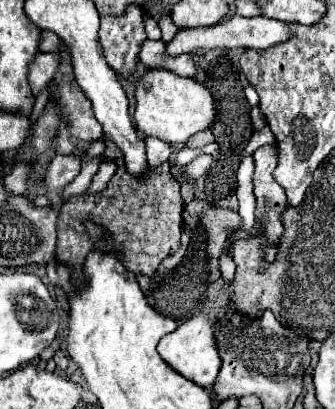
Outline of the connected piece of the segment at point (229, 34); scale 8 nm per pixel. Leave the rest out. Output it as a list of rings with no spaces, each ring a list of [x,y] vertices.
[[[232,16],[224,18],[216,26],[208,28],[194,28],[194,30],[180,30],[180,34],[166,44],[166,50],[170,56],[178,56],[184,52],[194,52],[194,50],[210,50],[210,48],[254,48],[254,50],[266,50],[270,46],[276,46],[280,42],[286,42],[292,38],[292,30],[286,22],[272,20],[266,16],[256,16],[256,18],[244,18],[244,16]]]

